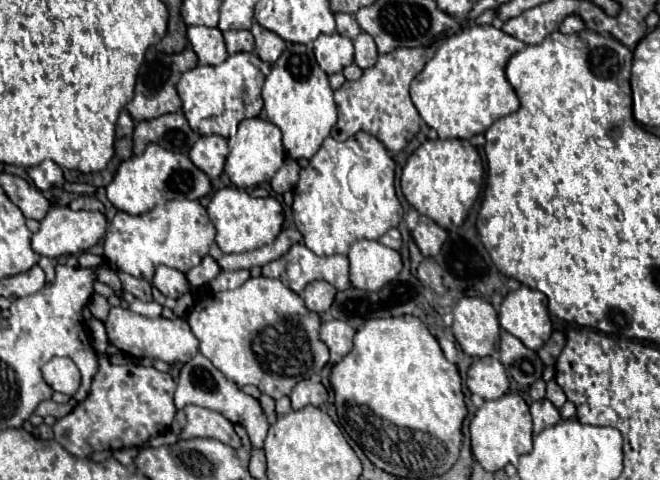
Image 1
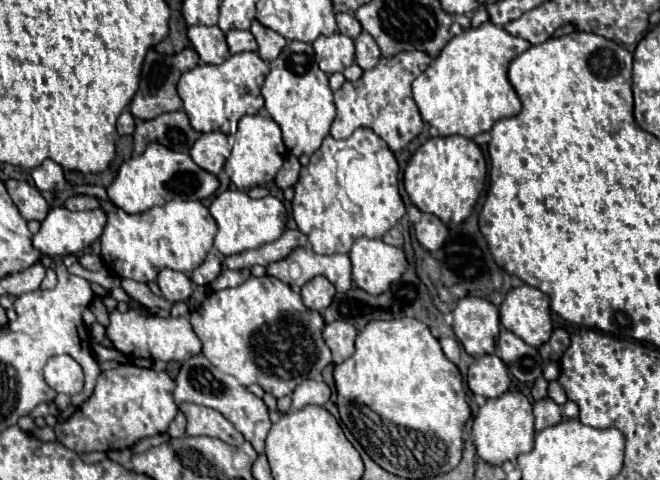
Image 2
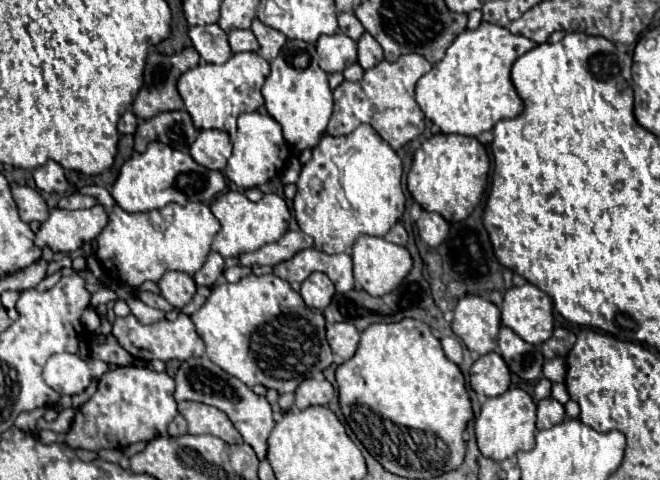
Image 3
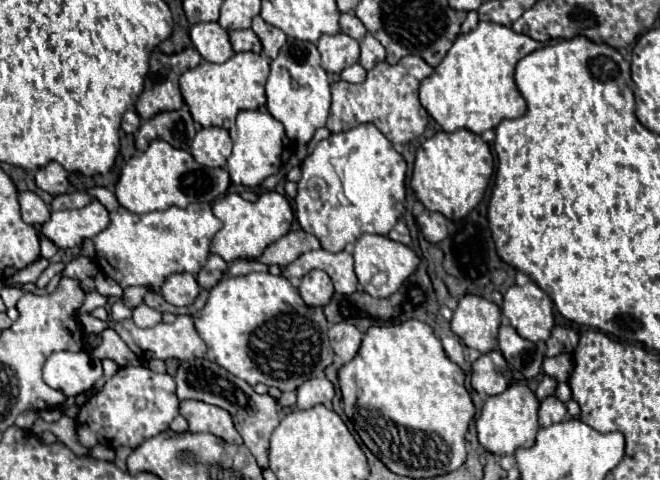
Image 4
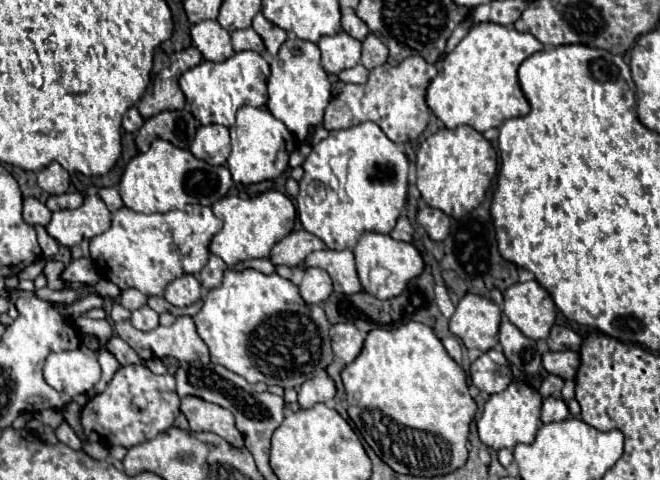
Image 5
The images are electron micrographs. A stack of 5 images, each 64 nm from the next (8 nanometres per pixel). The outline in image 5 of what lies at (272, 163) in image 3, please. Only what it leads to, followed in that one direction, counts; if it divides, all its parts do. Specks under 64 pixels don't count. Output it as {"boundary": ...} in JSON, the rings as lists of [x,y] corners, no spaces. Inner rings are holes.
{"boundary":[[[242,106],[236,114],[236,142],[228,158],[228,170],[236,184],[258,184],[278,178],[288,168],[288,158],[296,150],[296,138],[266,108]]]}

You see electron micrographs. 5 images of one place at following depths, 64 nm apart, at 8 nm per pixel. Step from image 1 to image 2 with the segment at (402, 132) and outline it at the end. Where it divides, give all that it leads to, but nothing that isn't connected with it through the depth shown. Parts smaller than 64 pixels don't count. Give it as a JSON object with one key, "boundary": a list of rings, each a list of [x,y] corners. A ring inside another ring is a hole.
{"boundary":[[[400,52],[394,58],[382,58],[378,66],[366,70],[360,80],[344,82],[342,88],[334,92],[336,118],[330,126],[330,136],[344,140],[356,128],[366,126],[372,128],[392,148],[392,152],[402,150],[424,128],[424,120],[412,98],[412,82],[428,68],[428,64],[430,56],[424,52]]]}

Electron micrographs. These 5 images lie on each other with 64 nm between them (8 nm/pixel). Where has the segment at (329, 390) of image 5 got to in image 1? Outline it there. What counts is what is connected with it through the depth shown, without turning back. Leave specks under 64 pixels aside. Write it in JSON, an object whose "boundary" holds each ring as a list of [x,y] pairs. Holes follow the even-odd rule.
{"boundary":[[[300,380],[296,384],[296,388],[290,394],[292,400],[292,408],[300,410],[308,404],[312,406],[320,406],[328,400],[328,390],[320,384],[320,382],[312,382],[312,380]]]}

